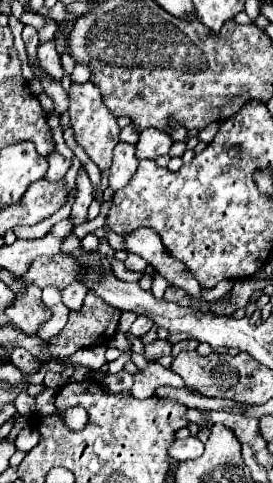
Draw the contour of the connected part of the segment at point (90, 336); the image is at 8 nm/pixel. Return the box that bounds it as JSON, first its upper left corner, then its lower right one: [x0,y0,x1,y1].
[47,293,121,357]

